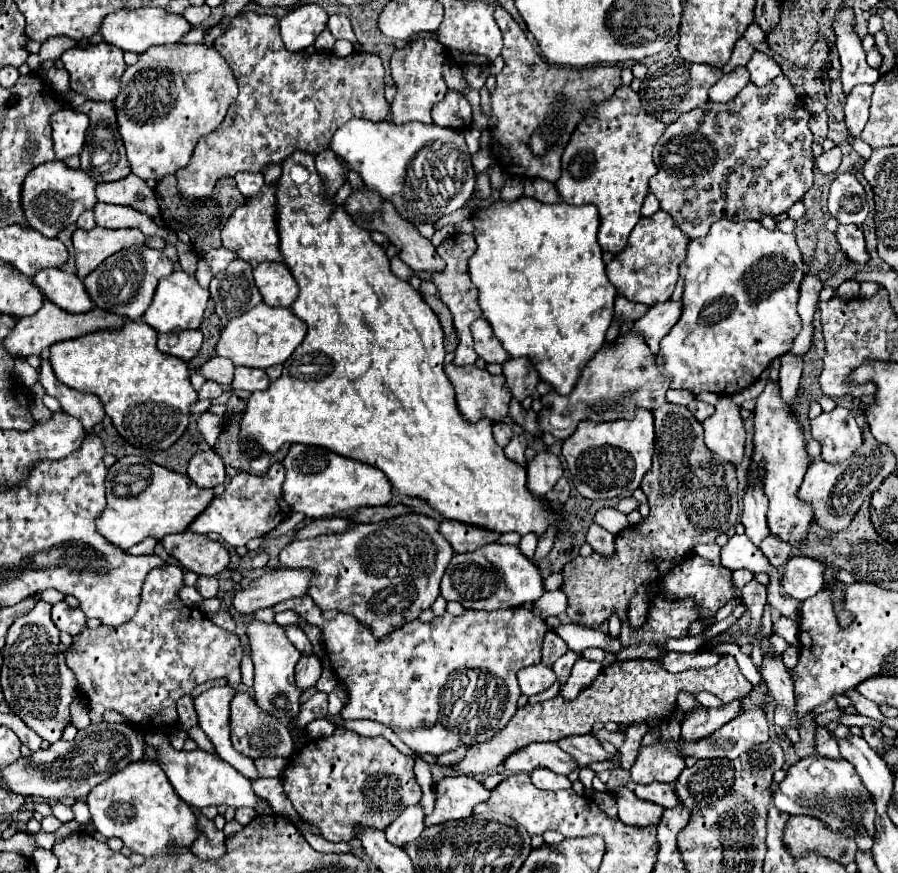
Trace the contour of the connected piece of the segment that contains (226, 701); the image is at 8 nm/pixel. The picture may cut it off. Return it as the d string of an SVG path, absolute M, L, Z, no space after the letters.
M216 686L194 698L198 726L206 732L206 736L216 748L216 754L222 760L232 764L246 778L258 780L260 776L254 766L254 760L244 754L238 754L230 742L230 700L234 694L236 692L230 686Z

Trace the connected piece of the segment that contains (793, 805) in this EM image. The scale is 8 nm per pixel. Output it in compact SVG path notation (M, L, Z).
M814 754L798 760L788 768L786 778L776 786L774 804L782 812L828 822L828 828L840 830L842 836L848 838L856 838L860 826L868 832L870 838L876 836L876 806L872 802L872 796L862 784L856 768L844 758L832 760Z

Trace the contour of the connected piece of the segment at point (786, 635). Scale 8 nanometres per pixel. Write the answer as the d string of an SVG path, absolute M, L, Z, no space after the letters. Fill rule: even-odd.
M780 618L778 622L774 622L774 632L778 632L784 640L788 640L790 646L798 646L798 626L792 620Z

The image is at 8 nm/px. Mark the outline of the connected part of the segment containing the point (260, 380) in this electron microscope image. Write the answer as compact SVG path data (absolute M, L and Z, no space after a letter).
M236 366L236 370L234 370L234 380L232 380L234 390L256 392L256 390L266 390L268 384L270 384L270 380L264 370L246 368L246 366Z

